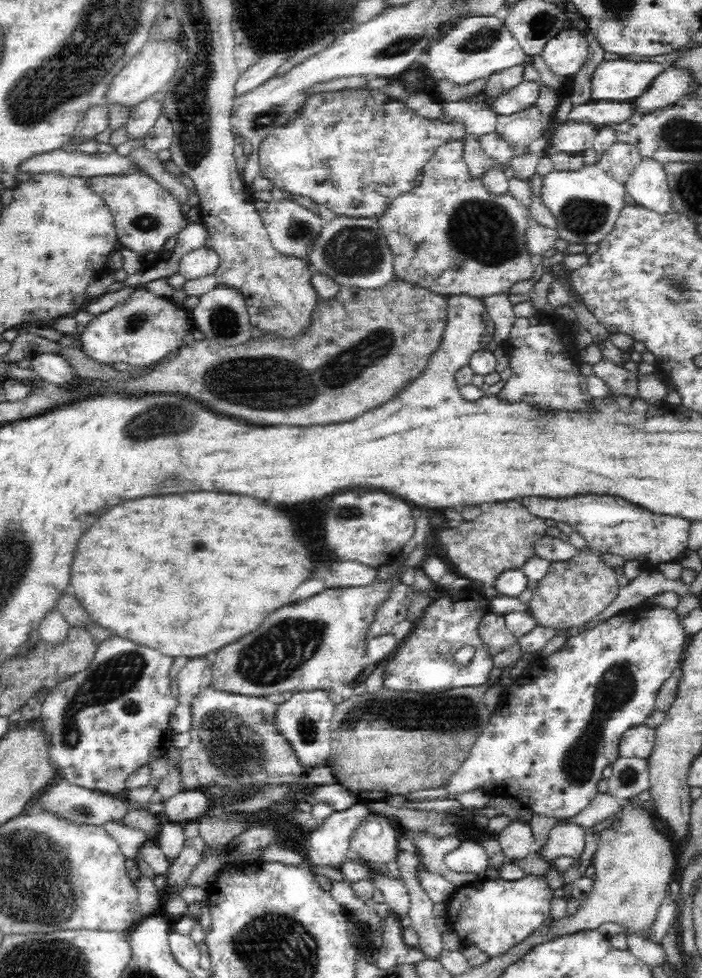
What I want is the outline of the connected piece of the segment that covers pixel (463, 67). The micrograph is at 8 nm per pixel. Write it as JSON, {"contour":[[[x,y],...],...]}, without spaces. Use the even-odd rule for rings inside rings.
{"contour":[[[470,16],[457,22],[423,56],[422,68],[431,79],[466,84],[527,63],[529,57],[501,16]]]}

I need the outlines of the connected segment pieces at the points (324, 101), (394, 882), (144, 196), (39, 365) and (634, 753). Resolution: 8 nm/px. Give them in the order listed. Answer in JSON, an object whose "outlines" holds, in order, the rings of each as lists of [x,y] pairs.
{"outlines":[[[[342,89],[334,92],[320,92],[314,96],[308,97],[300,110],[295,112],[294,118],[288,121],[284,126],[272,129],[272,133],[268,134],[262,140],[259,147],[260,156],[260,173],[264,178],[270,180],[274,187],[278,187],[293,195],[307,196],[318,205],[326,205],[328,210],[336,213],[338,216],[344,217],[366,217],[376,219],[388,211],[389,205],[401,196],[411,191],[416,184],[418,172],[424,169],[424,166],[432,159],[436,150],[446,142],[452,142],[453,139],[462,139],[466,137],[464,125],[458,122],[446,123],[438,119],[426,119],[417,115],[404,102],[392,99],[386,95],[381,89]]],[[[378,871],[369,878],[369,881],[376,888],[376,892],[384,896],[385,903],[394,916],[400,918],[409,914],[411,901],[402,879],[387,877],[386,874]]],[[[144,172],[135,173],[128,177],[93,177],[87,178],[87,185],[94,194],[98,194],[104,201],[106,207],[112,213],[115,222],[115,231],[117,232],[119,244],[124,246],[124,250],[134,252],[140,260],[163,254],[163,248],[170,238],[177,234],[186,226],[186,220],[181,208],[180,202],[174,196],[170,195],[162,186],[158,185],[152,178],[149,178]]],[[[52,353],[37,354],[31,363],[32,370],[49,384],[60,387],[72,380],[73,370],[63,356]]],[[[645,723],[628,729],[619,740],[619,757],[647,760],[653,750],[654,741],[654,729],[646,726]]]]}

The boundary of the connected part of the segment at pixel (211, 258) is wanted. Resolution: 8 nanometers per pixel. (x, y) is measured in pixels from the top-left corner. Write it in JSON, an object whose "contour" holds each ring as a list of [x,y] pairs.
{"contour":[[[204,246],[187,252],[180,259],[177,273],[180,274],[184,280],[195,280],[208,274],[215,274],[218,265],[218,255]]]}

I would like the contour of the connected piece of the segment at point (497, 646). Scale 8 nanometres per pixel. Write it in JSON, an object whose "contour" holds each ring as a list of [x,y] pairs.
{"contour":[[[491,610],[478,624],[478,635],[492,657],[510,648],[518,640],[506,627],[505,614],[494,614]]]}

